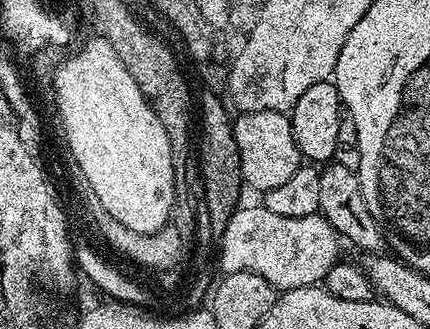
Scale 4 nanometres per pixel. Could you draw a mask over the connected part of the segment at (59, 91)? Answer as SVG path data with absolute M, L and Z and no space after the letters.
M90 37L90 40L75 55L68 56L66 60L63 58L54 68L52 93L54 93L54 103L58 106L58 119L62 122L63 129L66 130L66 143L70 146L70 155L74 158L75 165L82 170L81 178L86 179L92 193L96 193L96 197L100 197L100 205L104 205L104 209L108 209L108 213L112 213L112 217L116 217L116 221L120 221L120 225L128 225L128 229L132 229L136 233L154 235L159 229L167 226L170 222L170 210L174 199L173 163L168 133L165 132L164 125L160 123L160 117L157 116L155 107L141 92L140 86L133 80L132 74L128 73L128 69L120 61L119 54L108 40L101 37Z

